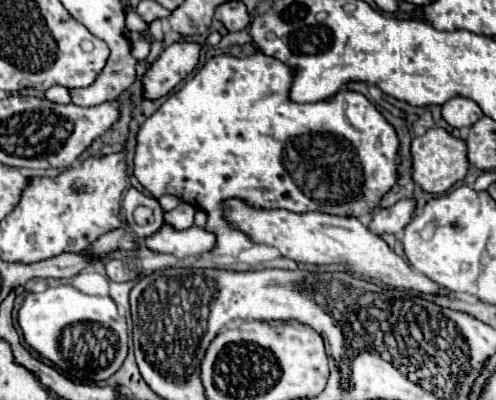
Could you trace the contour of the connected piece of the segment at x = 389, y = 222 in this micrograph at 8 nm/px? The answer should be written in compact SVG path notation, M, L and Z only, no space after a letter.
M400 200L390 208L382 208L378 210L372 220L368 222L368 230L382 236L382 234L398 234L412 218L416 210L416 202L414 200Z

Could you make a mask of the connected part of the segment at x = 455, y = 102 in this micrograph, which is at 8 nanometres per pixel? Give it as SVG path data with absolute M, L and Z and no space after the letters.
M456 96L442 106L442 118L454 128L470 128L476 120L480 120L480 116L480 106L470 98Z

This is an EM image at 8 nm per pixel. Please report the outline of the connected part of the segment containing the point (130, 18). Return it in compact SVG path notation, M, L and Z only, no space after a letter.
M126 12L126 28L128 30L148 30L148 24L140 18L138 12Z

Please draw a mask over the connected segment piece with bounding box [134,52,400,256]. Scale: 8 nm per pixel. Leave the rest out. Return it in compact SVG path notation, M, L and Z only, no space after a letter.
M256 52L256 54L250 54L250 56L242 56L242 58L236 58L236 56L230 56L230 54L220 54L220 56L210 58L138 130L136 154L134 154L134 176L138 178L138 182L154 198L160 198L164 194L172 194L172 196L178 196L180 200L184 200L184 202L188 202L188 204L192 204L196 208L202 208L208 214L208 220L206 220L204 228L216 236L216 244L208 252L212 256L238 256L240 250L252 246L248 236L240 234L238 230L232 230L224 222L224 218L222 218L222 204L224 204L226 198L238 196L238 198L246 200L250 206L254 206L254 208L286 208L290 212L310 212L312 210L312 212L324 212L324 214L332 214L332 216L354 216L354 218L360 218L360 216L372 214L378 208L382 196L398 182L398 168L400 168L400 140L398 140L398 134L396 134L394 126L378 112L378 108L364 94L352 92L348 88L342 88L328 100L298 104L298 102L292 102L290 96L288 96L292 82L294 82L294 68L290 68L284 62L280 62L280 60L272 58L272 56L266 56L262 52Z

